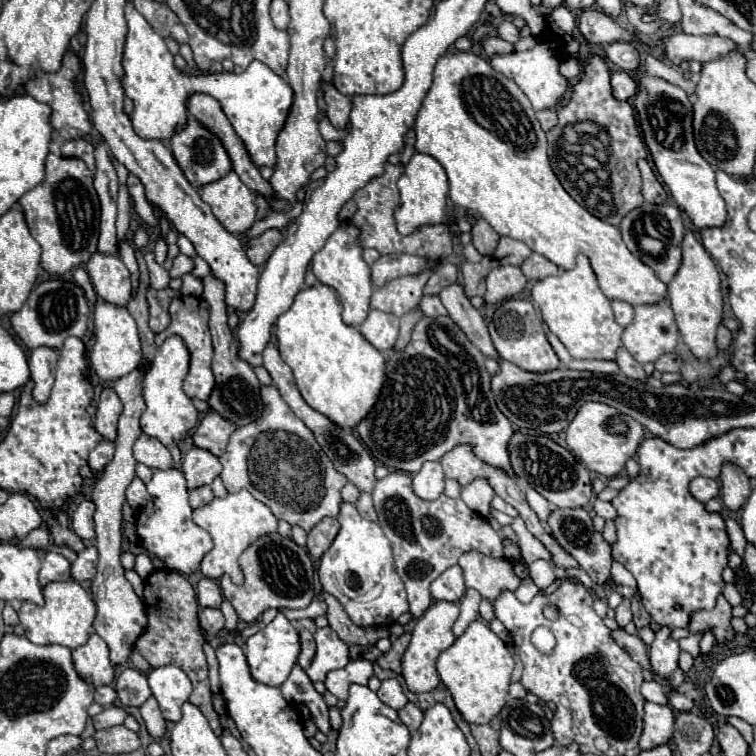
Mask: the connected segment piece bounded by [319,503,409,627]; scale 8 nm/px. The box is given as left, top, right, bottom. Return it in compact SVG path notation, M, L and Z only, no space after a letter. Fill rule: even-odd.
M351 503L341 505L341 513L337 519L341 523L341 529L319 563L319 581L323 585L323 593L331 593L333 597L337 597L351 621L359 627L379 627L387 623L393 625L399 615L409 611L409 605L403 581L395 571L389 539L381 531L379 523L363 519ZM337 575L353 575L351 589L359 593L359 599L351 599L343 593L337 583Z

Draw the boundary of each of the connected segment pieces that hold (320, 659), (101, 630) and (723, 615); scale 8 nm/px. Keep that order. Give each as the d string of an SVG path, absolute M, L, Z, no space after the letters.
M331 627L317 629L315 643L317 643L315 659L305 669L305 673L309 675L309 679L313 683L315 681L325 681L329 671L341 669L349 663L349 647L337 637L337 633Z
M133 371L119 381L115 381L113 389L117 391L121 403L123 403L123 413L119 417L119 427L117 427L117 439L115 439L115 457L113 461L105 467L101 473L101 479L97 481L93 489L93 503L97 507L95 511L95 543L99 551L99 565L97 565L97 575L93 579L91 591L93 591L93 601L97 605L97 617L93 623L93 629L97 631L99 637L107 643L111 651L111 663L113 665L123 665L129 661L137 637L145 629L145 605L143 601L135 595L131 583L123 575L123 565L119 561L121 555L121 507L125 503L125 489L135 477L135 457L133 457L133 443L141 435L139 427L139 417L145 411L145 401L143 401L143 377L141 371Z
M719 595L715 609L693 613L689 633L705 633L705 631L711 631L717 643L729 643L735 639L735 631L731 627L731 605L723 595Z

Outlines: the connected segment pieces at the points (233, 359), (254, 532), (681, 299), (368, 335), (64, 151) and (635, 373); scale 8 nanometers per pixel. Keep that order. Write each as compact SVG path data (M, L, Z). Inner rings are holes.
M207 275L201 281L203 281L203 299L209 303L209 313L211 313L209 329L211 329L213 347L215 347L211 369L213 369L213 375L217 381L215 381L215 389L209 397L209 407L213 411L217 411L221 417L235 423L237 427L243 427L243 425L253 423L263 411L261 395L259 395L259 379L255 377L251 365L237 357L237 341L227 327L227 307L223 301L223 293L225 293L223 283L213 275Z
M237 491L237 493L229 493L223 499L213 499L211 503L207 503L205 507L199 507L193 511L193 521L203 527L215 547L203 557L201 561L201 571L205 577L209 579L219 579L221 575L229 575L233 579L235 585L241 585L245 581L241 567L237 563L239 555L251 545L255 543L261 535L271 535L273 531L277 531L277 519L275 515L269 511L267 505L263 505L261 501L257 501L249 491Z
M685 231L681 249L683 249L683 261L681 261L677 275L669 283L669 301L671 301L677 329L683 341L689 345L689 349L699 361L705 361L717 353L715 333L723 317L721 279L719 279L715 261L705 251L705 247L701 247L701 241L691 231Z
M373 309L365 323L359 325L359 331L377 351L391 351L399 335L399 317Z
M71 139L71 141L65 141L65 145L61 147L61 155L83 159L91 171L95 171L93 151L95 151L95 147L85 139Z
M619 347L617 349L617 365L621 367L621 371L627 375L627 377L633 377L633 379L645 379L645 371L641 367L641 363L637 363L629 351L625 351L625 347Z

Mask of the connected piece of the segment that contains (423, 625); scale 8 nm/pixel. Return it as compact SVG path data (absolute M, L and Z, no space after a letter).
M437 601L423 613L423 617L417 619L417 625L415 625L415 629L411 633L409 647L407 647L405 655L403 655L403 679L405 679L407 689L411 693L423 693L423 691L431 691L431 689L437 687L439 675L435 671L435 661L437 661L441 651L445 651L447 647L453 645L455 637L451 633L451 627L453 627L457 617L459 617L457 603Z

